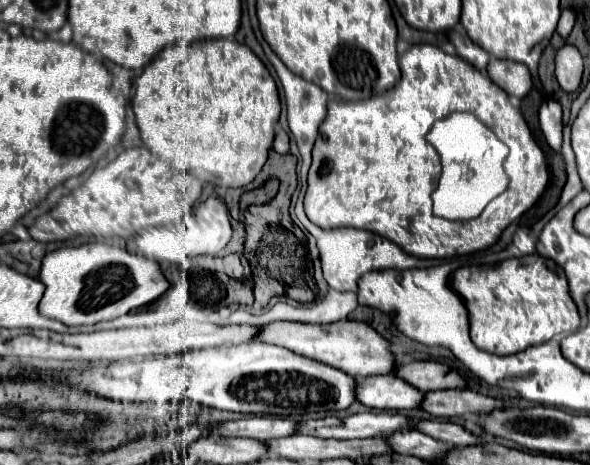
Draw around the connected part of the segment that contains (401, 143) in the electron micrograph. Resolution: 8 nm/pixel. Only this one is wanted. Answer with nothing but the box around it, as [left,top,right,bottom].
[303,45,549,259]

